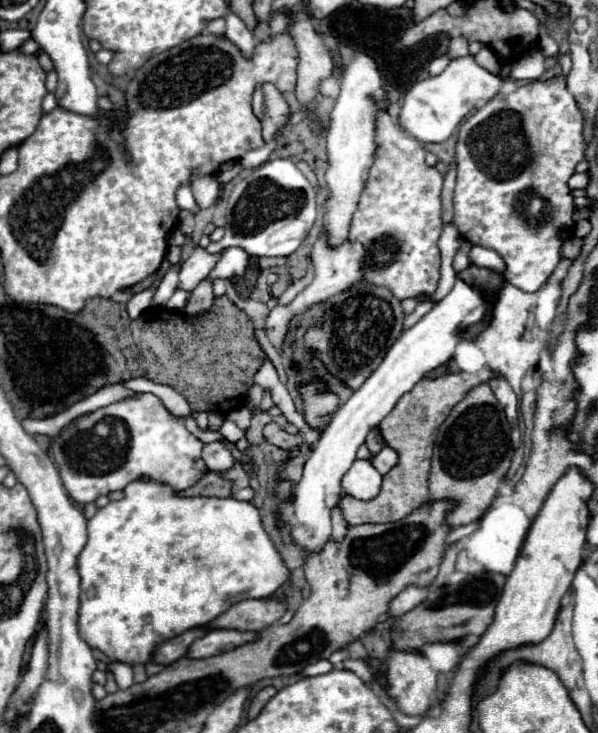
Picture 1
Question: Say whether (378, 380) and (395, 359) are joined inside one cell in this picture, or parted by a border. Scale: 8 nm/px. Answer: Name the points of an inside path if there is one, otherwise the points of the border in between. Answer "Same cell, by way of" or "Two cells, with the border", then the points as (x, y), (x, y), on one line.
Same cell, by way of (386, 369)

